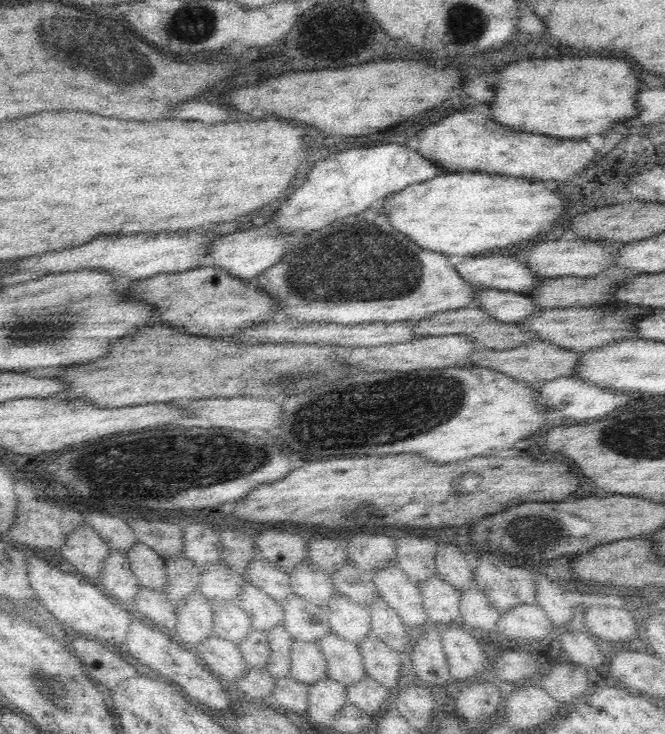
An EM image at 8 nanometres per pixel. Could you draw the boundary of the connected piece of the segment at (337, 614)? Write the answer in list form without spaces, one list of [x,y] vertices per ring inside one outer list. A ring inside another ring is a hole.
[[[336,594],[334,600],[328,602],[328,610],[330,630],[342,638],[348,638],[354,644],[358,644],[370,630],[370,614],[366,606],[350,602],[342,594]]]

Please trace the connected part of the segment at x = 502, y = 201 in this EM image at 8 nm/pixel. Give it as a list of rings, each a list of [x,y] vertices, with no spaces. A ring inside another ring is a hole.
[[[444,173],[428,182],[418,182],[398,190],[379,203],[390,223],[398,233],[404,234],[423,250],[444,253],[448,256],[477,256],[496,253],[502,248],[534,240],[540,234],[547,234],[556,224],[564,223],[566,202],[558,190],[548,188],[542,182],[508,178],[508,176],[488,173]]]

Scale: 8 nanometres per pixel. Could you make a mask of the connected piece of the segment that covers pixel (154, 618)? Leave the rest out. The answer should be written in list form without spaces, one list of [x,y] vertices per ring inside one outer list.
[[[138,585],[132,609],[134,612],[138,612],[140,616],[148,618],[150,624],[162,628],[164,632],[170,632],[170,630],[174,632],[177,619],[175,606],[162,591]]]

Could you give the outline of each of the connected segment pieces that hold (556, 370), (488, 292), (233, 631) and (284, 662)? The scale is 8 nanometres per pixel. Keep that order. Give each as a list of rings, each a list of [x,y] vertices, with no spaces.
[[[536,340],[516,349],[490,350],[480,349],[468,360],[469,366],[476,365],[497,370],[500,373],[510,375],[514,379],[533,384],[549,381],[554,378],[572,377],[574,370],[578,368],[578,360],[581,354],[574,350],[564,350],[552,343]]]
[[[494,289],[474,290],[474,300],[470,304],[484,309],[498,321],[505,323],[522,322],[528,316],[544,310],[536,301],[532,301],[532,298],[526,297],[524,293]]]
[[[232,602],[216,604],[216,608],[212,608],[212,620],[214,634],[236,644],[240,644],[240,640],[250,632],[248,616]]]
[[[276,626],[276,628],[268,630],[268,642],[270,642],[270,660],[268,660],[270,674],[274,678],[288,676],[292,638],[284,630],[284,626]]]

